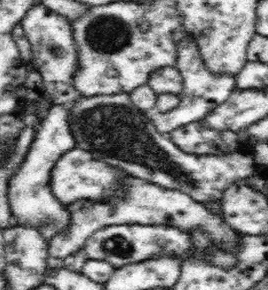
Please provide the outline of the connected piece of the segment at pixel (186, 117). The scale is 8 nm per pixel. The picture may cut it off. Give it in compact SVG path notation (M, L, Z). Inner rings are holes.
M183 27L172 29L170 40L175 48L176 67L181 72L183 78L183 90L182 94L180 94L179 105L176 108L166 113L158 113L156 116L150 116L149 118L156 130L164 134L181 126L204 119L206 115L226 102L229 96L236 90L236 75L226 73L225 71L212 71L204 63L204 59L202 59L196 38L190 35Z

